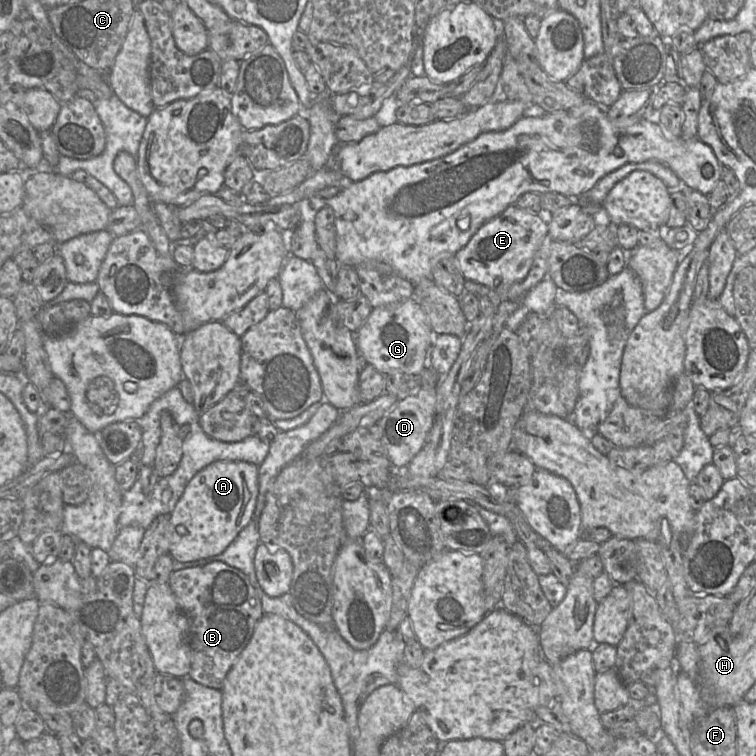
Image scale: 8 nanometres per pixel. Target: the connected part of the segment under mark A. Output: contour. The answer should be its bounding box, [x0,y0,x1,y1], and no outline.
[169,461,259,562]

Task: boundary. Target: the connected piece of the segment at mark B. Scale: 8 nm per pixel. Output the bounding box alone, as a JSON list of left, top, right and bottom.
[168,561,264,689]

